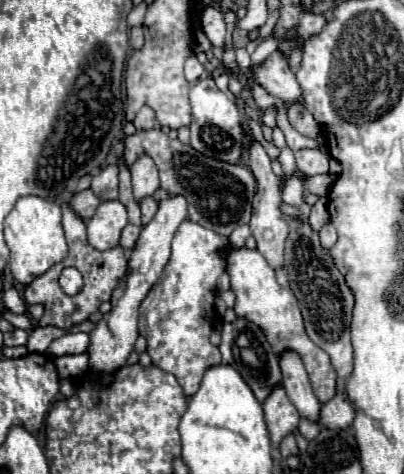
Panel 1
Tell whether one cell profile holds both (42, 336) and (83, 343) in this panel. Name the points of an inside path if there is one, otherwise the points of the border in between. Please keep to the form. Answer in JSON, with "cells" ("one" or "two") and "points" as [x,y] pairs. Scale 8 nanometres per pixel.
{"cells":"two","points":[[46,354],[49,345],[51,345],[51,343],[55,339],[62,337],[66,332]]}

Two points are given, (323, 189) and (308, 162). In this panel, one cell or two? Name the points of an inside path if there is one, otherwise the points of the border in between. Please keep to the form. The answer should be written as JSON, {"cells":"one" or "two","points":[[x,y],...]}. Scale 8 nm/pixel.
{"cells":"two","points":[[297,170],[303,172],[305,175],[308,176],[329,174]]}

